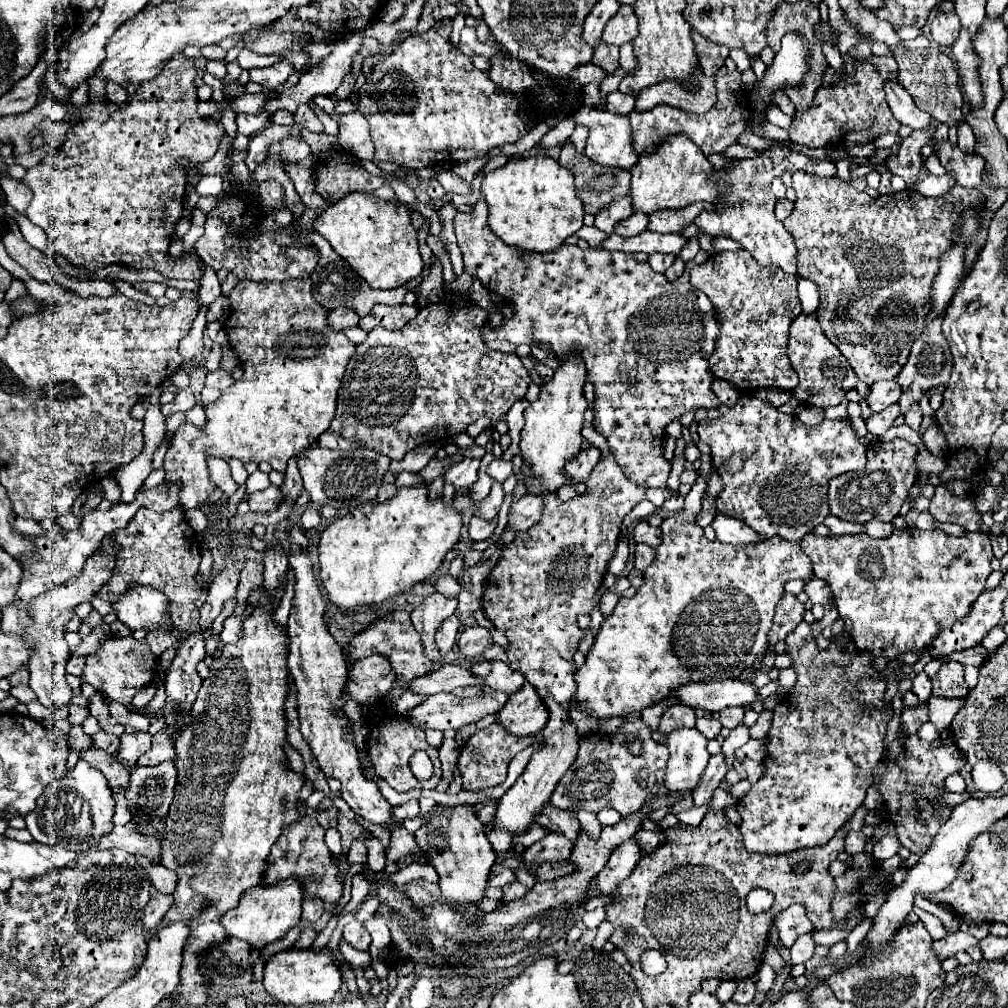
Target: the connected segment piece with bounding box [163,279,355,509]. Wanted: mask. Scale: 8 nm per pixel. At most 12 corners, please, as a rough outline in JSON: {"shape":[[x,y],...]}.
{"shape":[[309,279],[239,281],[243,377],[181,425],[165,485],[205,507],[207,457],[287,461],[331,425],[355,343]]}

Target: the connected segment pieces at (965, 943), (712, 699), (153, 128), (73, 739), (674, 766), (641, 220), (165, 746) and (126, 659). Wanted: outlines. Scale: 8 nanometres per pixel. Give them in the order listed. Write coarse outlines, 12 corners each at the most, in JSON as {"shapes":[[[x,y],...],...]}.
{"shapes":[[[963,931],[933,941],[939,961],[955,957],[979,941]],[[739,679],[689,683],[673,691],[679,703],[721,711],[757,699]],[[175,55],[127,105],[89,79],[83,123],[25,175],[27,219],[69,263],[201,279],[169,255],[185,159],[221,123]],[[71,725],[69,747],[75,751],[89,747],[91,737],[81,725]],[[695,729],[655,733],[667,745],[669,791],[697,787],[707,739]],[[633,213],[617,223],[615,233],[633,237],[647,229],[649,217]],[[168,726],[155,734],[139,765],[159,765],[175,759]],[[111,637],[81,679],[129,707],[157,657],[135,637]]]}

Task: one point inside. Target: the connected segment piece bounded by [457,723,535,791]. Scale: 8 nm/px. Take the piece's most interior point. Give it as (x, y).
(484, 759)

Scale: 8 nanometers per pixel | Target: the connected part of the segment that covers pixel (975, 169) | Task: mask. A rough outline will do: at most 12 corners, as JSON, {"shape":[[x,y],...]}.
{"shape":[[931,141],[941,165],[967,189],[983,187],[985,159]]}

